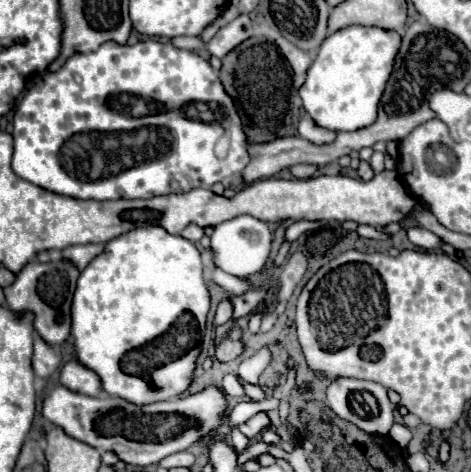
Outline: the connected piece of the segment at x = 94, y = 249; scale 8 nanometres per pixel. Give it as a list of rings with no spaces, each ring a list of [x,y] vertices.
[[[102,244],[68,246],[66,250],[62,250],[62,258],[64,258],[64,260],[72,260],[72,264],[76,264],[78,270],[84,270],[84,268],[90,264],[90,260],[94,260],[102,250],[104,250]]]

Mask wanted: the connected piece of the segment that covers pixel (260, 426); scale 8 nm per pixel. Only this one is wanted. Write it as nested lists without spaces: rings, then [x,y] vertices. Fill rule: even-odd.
[[[260,412],[260,414],[256,414],[252,420],[248,420],[246,424],[242,424],[240,430],[242,430],[244,434],[252,434],[252,432],[262,432],[262,430],[266,430],[268,426],[270,426],[268,416],[266,416],[264,412]]]

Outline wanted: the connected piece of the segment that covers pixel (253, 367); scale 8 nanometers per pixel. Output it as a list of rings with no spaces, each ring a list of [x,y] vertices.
[[[267,348],[261,349],[252,357],[241,362],[243,371],[239,375],[248,383],[258,385],[258,378],[261,372],[272,361],[272,354]]]

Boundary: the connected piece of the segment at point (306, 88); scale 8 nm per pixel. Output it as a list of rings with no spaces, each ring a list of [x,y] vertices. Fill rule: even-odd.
[[[348,26],[328,36],[300,88],[302,104],[314,122],[336,132],[370,126],[376,120],[378,102],[392,74],[392,60],[396,60],[400,40],[394,30],[366,26]]]

